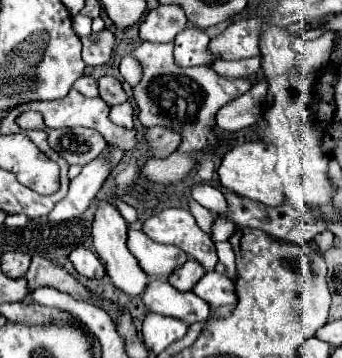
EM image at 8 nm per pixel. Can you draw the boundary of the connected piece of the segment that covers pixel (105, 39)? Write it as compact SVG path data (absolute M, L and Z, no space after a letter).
M105 29L82 38L82 58L88 66L102 66L112 58L112 50L116 46L116 36Z

